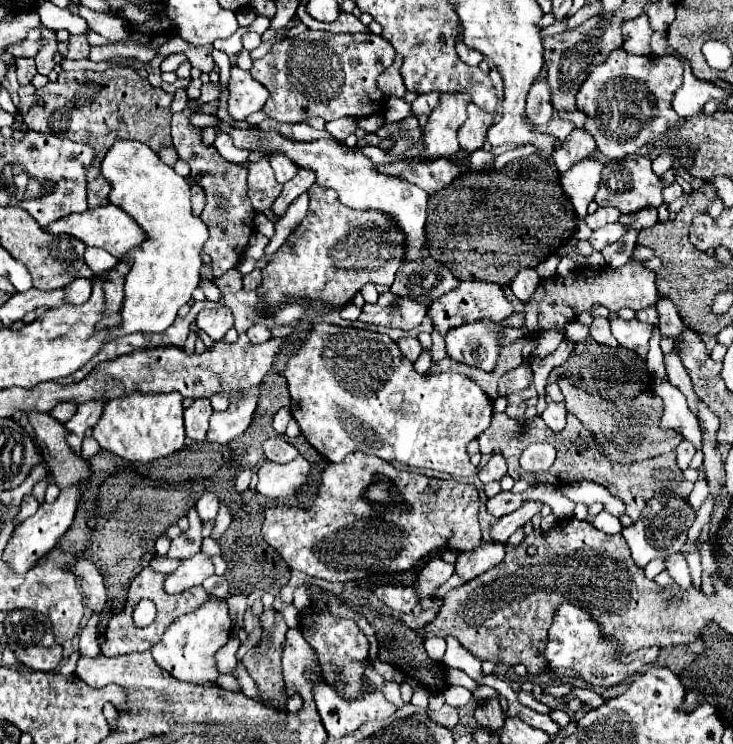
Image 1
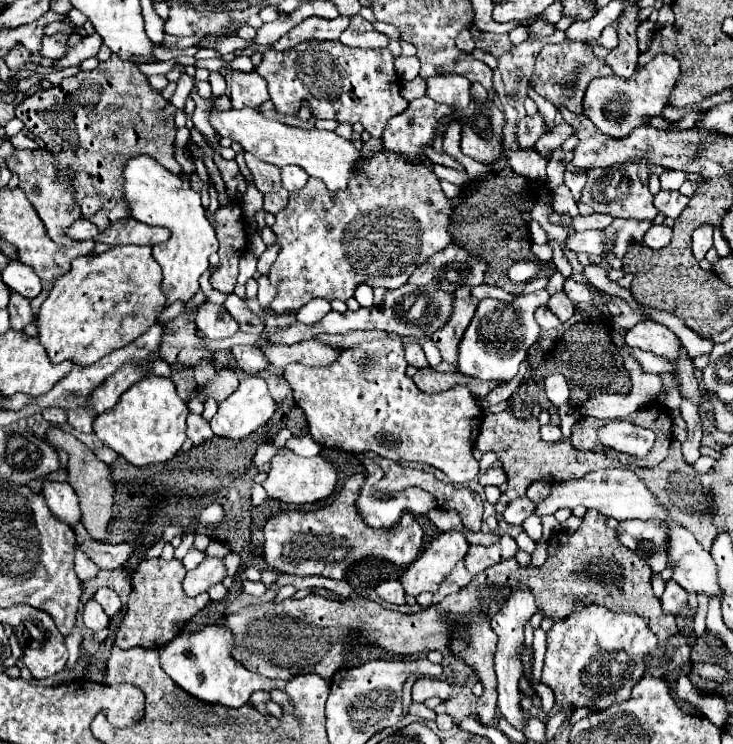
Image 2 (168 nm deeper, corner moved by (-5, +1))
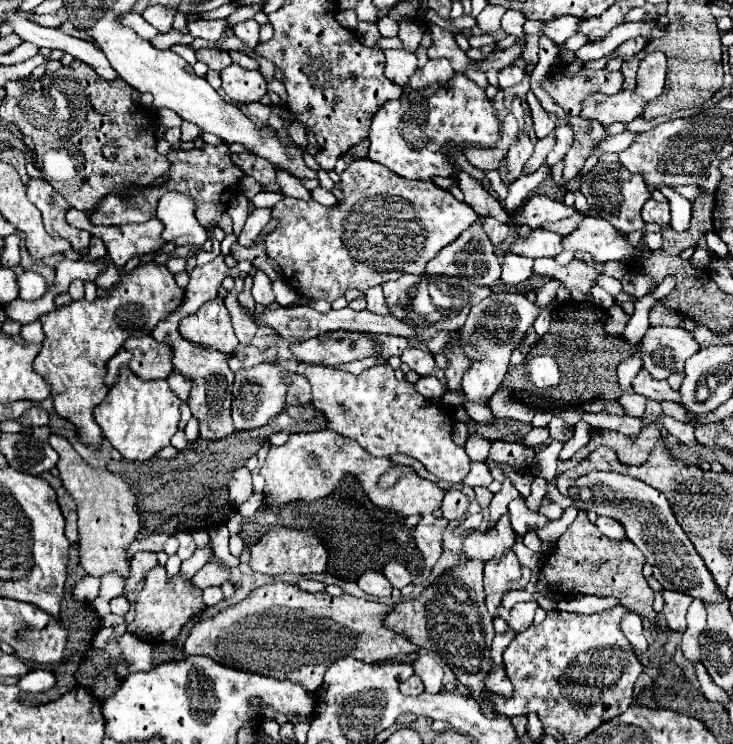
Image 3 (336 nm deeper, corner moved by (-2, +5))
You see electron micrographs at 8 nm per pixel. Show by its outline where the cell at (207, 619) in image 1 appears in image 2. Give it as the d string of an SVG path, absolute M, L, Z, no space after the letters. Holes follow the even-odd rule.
M223 620L205 626L201 632L195 634L179 634L173 642L165 644L159 650L160 665L173 682L191 694L193 698L205 702L205 704L219 704L227 708L239 708L247 704L249 696L257 690L271 692L271 690L285 690L283 680L271 680L265 676L257 676L243 668L239 662L235 662L229 656L229 644L233 644L231 632L225 630Z

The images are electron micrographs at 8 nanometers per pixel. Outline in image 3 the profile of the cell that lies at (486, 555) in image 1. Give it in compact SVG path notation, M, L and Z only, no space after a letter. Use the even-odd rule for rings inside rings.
M502 516L498 524L488 532L472 532L462 540L464 556L468 560L482 560L488 558L502 558L516 542L516 534L510 526L510 518Z

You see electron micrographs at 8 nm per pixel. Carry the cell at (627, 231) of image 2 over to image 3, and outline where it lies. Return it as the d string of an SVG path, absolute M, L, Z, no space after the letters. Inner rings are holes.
M586 216L578 228L564 238L564 250L588 252L598 264L608 260L632 260L638 252L618 228L604 218L592 216Z

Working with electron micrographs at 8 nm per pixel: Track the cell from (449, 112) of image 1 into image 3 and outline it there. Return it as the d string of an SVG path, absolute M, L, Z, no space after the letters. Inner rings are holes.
M430 60L424 68L416 70L410 78L412 90L424 90L428 86L444 86L454 76L454 70L448 60Z

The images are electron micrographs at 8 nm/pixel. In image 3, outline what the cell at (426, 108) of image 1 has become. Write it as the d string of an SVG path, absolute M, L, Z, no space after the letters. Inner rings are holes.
M458 74L448 86L412 90L410 94L388 100L372 118L368 158L384 164L392 172L410 180L432 180L434 176L452 176L454 164L446 156L446 146L492 146L500 136L496 110L484 90L464 74Z

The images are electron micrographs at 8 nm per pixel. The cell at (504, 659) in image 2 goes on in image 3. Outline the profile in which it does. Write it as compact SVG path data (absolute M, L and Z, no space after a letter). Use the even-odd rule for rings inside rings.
M510 550L504 558L488 560L484 566L484 592L486 592L486 606L492 618L498 618L498 608L502 606L504 594L510 592L508 584L518 582L522 578L520 562L516 554Z

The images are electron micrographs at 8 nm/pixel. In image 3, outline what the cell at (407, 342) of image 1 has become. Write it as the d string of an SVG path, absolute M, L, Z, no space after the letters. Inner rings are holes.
M408 348L402 356L402 362L410 366L410 370L418 372L420 376L428 376L434 370L434 356L420 348Z

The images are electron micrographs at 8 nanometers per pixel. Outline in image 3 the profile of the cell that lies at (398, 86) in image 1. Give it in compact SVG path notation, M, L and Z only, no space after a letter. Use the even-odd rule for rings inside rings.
M414 20L412 22L400 22L398 38L404 44L406 52L416 52L422 36L424 36L424 28L420 24L416 24Z

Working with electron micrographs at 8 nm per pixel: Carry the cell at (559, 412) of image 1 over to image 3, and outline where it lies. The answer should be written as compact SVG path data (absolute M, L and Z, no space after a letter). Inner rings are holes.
M532 428L526 436L524 436L524 444L528 444L530 448L536 448L538 444L548 440L548 428Z

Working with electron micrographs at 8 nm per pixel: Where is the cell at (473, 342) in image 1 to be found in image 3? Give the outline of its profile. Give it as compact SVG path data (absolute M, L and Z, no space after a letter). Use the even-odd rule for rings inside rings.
M492 292L488 298L472 306L466 324L460 328L460 334L476 352L482 354L482 358L470 360L470 368L464 372L462 390L466 392L466 400L478 404L486 404L490 400L504 380L512 352L520 346L526 330L538 318L538 314L538 306L520 292Z

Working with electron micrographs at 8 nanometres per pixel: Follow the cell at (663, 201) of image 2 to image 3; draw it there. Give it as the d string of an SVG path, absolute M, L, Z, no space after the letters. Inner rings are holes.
M650 198L642 208L642 218L644 218L644 222L666 224L666 222L670 222L670 204L668 202L656 202L654 198Z

